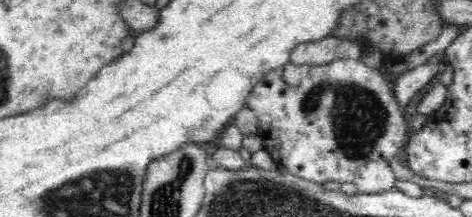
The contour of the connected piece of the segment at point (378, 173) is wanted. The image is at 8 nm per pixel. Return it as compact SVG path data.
M378 160L361 166L354 178L358 193L380 193L395 189L396 178L388 161Z

